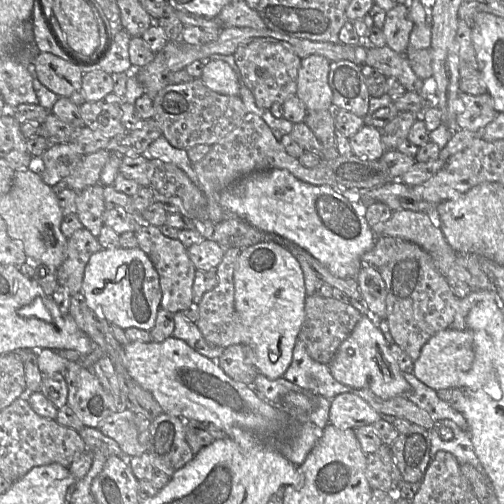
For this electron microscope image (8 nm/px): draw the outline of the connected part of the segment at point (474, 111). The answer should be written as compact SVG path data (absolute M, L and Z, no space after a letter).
M461 92L460 99L463 103L463 111L456 119L458 129L472 132L482 131L498 114L488 92L482 95Z

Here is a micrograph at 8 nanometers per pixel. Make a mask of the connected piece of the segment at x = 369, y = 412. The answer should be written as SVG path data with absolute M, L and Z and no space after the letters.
M342 393L331 399L329 423L340 429L356 429L373 425L382 418L372 406L360 396Z

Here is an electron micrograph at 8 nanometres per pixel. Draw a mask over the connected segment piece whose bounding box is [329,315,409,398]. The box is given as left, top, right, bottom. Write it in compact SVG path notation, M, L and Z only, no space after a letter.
M362 315L353 331L339 346L329 366L333 377L340 383L370 390L383 398L404 395L409 389L409 384L392 356L382 331L367 315Z

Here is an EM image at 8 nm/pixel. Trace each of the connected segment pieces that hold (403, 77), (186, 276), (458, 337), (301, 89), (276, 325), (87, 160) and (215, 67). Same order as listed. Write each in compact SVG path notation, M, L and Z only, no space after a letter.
M361 38L358 45L367 48L365 65L374 67L387 78L395 77L407 91L423 90L424 80L414 73L404 53L399 54L388 46L373 46L368 38Z
M142 223L134 232L140 248L149 257L158 275L162 291L161 307L168 312L176 313L193 304L193 282L196 268L190 260L187 249L178 239L168 238L159 227Z
M448 327L434 334L422 347L414 361L413 374L435 391L442 388L465 386L465 376L474 360L474 340L469 329L457 330Z
M310 55L301 59L297 79L297 97L304 103L307 112L333 109L332 91L328 83L330 61L321 55Z
M274 241L243 248L234 270L235 309L254 351L255 365L270 379L282 378L290 366L293 350L305 320L306 287L298 260Z
M101 149L94 153L86 154L81 158L72 172L65 177L65 185L75 191L81 191L100 182L101 172L109 160L111 152Z
M208 60L200 79L209 89L222 95L239 96L240 82L235 71L222 60Z

